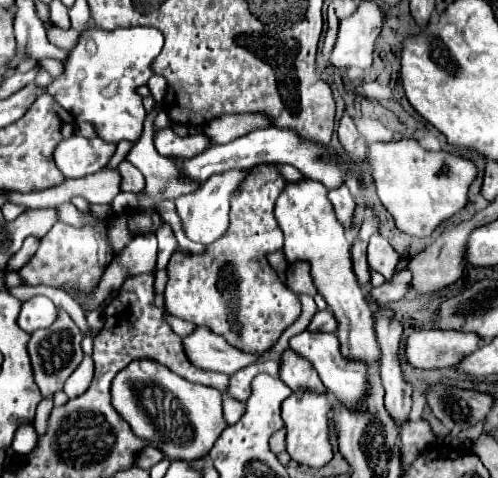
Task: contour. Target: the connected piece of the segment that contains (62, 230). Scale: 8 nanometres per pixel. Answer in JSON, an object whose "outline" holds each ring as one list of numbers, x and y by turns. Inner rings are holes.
{"outline":[[99,221,87,227,71,227,71,225,53,225,49,233,41,239,37,253,19,269,19,275,27,285,45,283,51,287,79,287,87,293,97,285,103,269,111,263,111,245,107,243,105,223]]}

